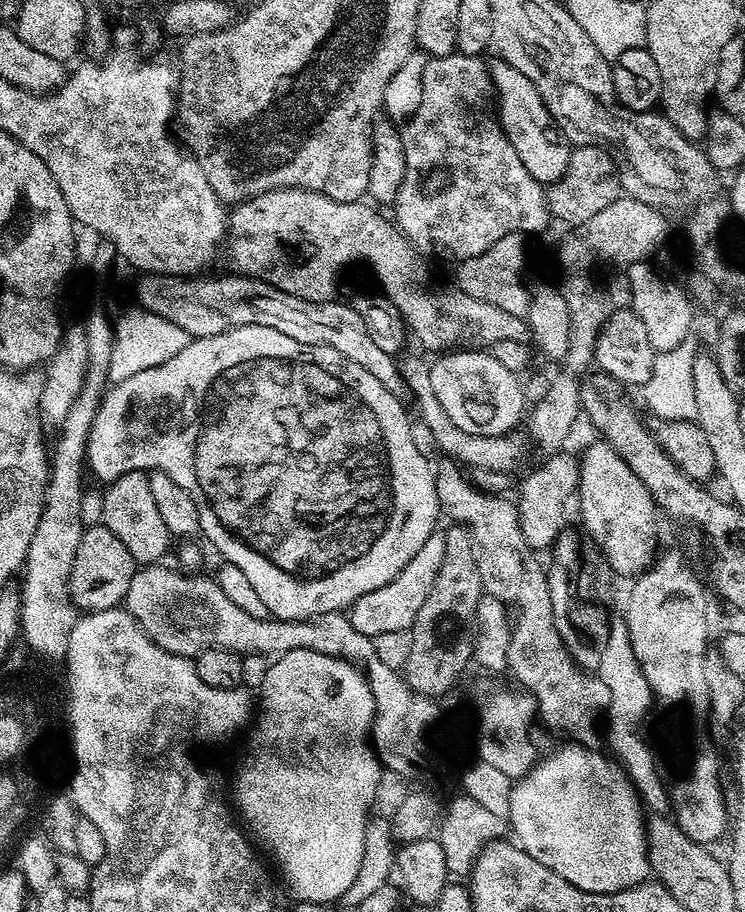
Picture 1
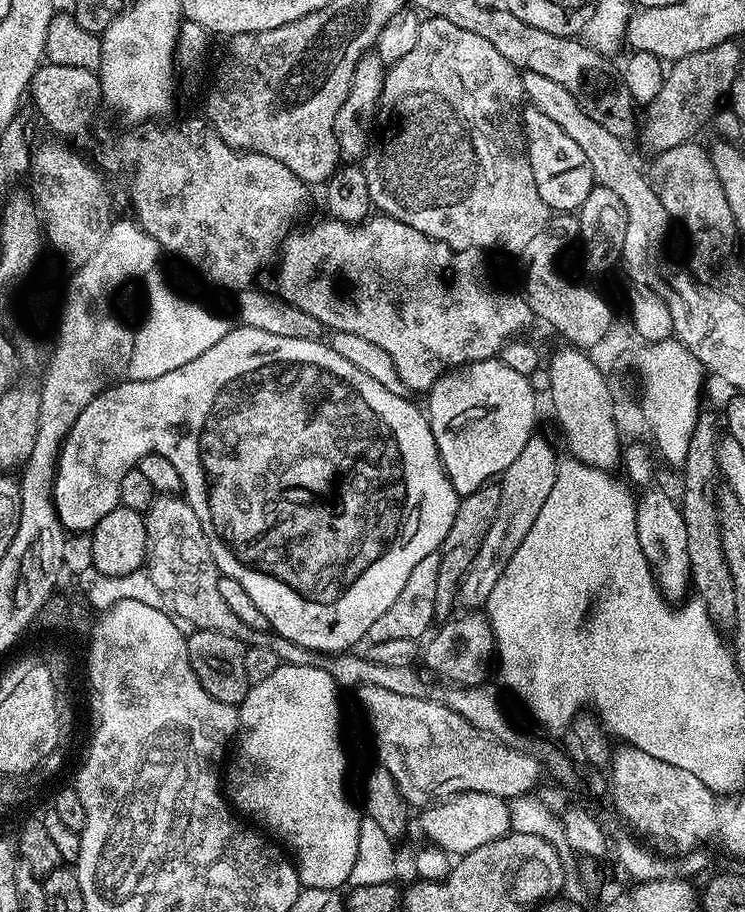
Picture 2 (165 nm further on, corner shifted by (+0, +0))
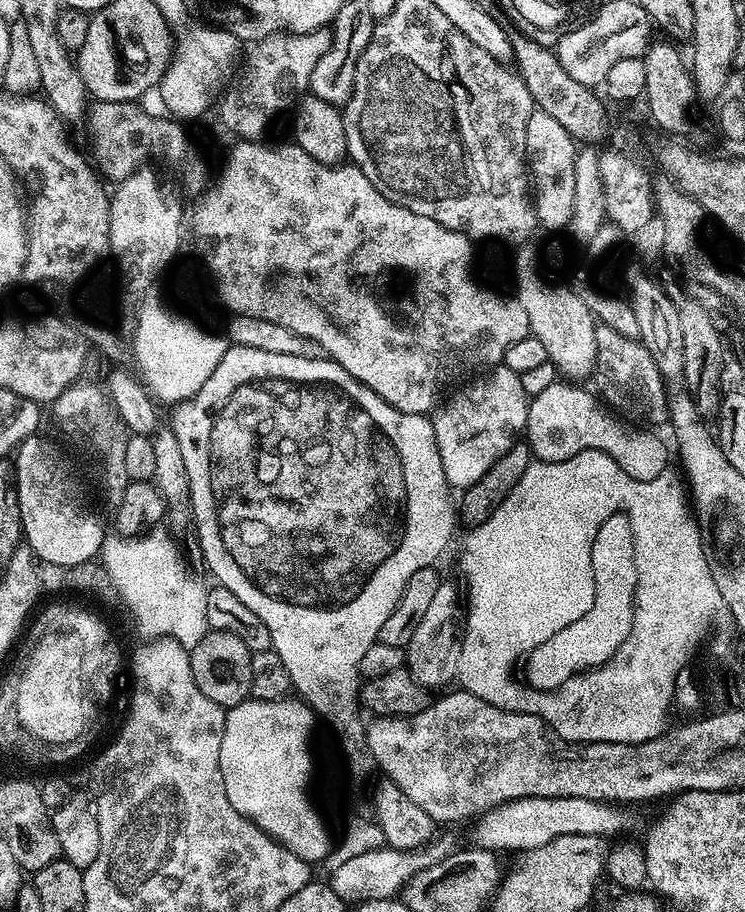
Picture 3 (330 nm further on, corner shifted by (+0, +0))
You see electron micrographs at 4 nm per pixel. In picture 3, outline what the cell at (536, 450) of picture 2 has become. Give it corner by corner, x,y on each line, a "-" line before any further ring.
442,582
428,604
422,622
414,630
406,649
406,667
413,680
425,690
437,690
457,679
458,658
462,654
462,592

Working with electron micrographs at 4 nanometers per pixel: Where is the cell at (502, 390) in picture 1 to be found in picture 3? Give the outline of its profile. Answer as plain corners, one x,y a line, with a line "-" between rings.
499,364
479,376
482,377
462,388
457,387
454,390
457,391
452,396
450,394
445,399
445,402
441,403
435,409
432,416
439,457
442,459
442,466
446,473
448,485
454,490
469,488
474,482
480,481
485,476
486,470
488,470
502,454
508,453
510,449
512,449
526,428
530,398
526,395
522,387
520,375
508,369
508,367
503,364

